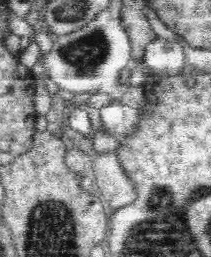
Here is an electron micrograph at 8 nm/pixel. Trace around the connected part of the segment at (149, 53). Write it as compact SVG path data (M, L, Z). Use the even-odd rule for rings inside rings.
M157 36L146 45L143 62L158 78L170 78L182 73L187 60L178 42Z

